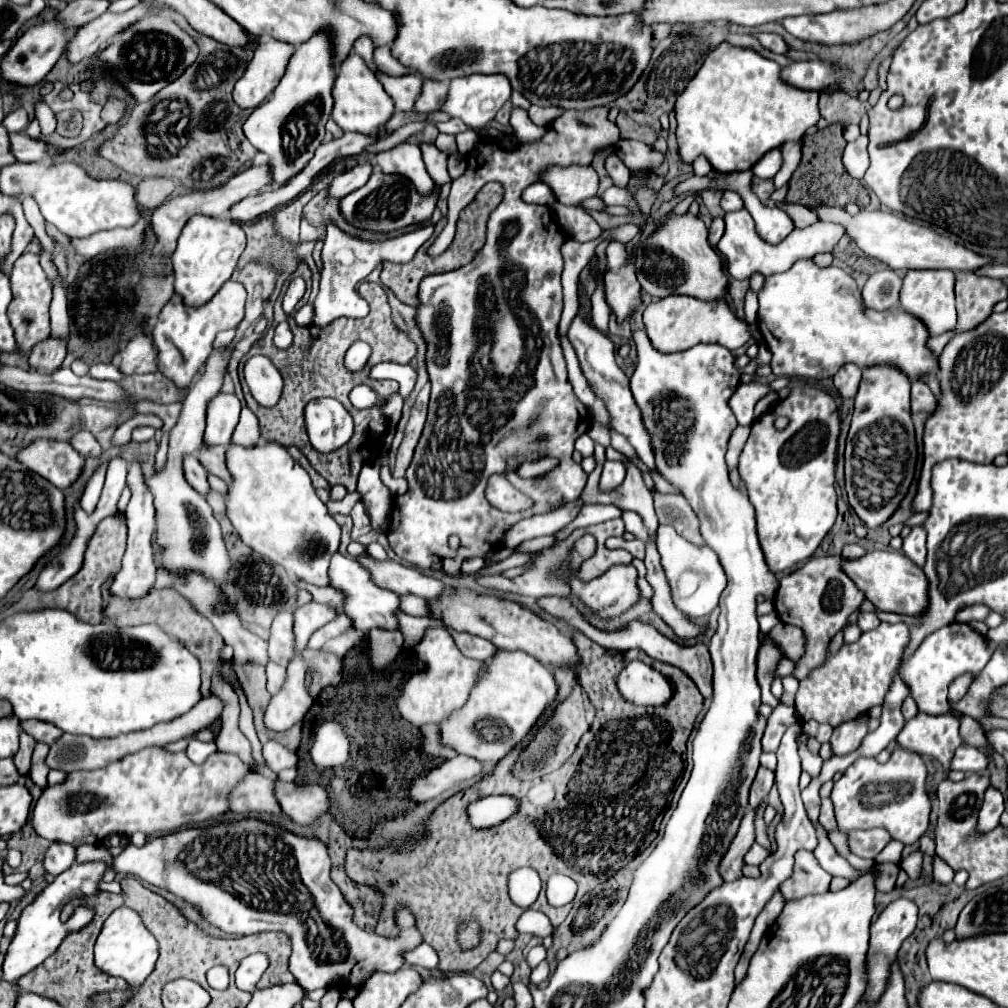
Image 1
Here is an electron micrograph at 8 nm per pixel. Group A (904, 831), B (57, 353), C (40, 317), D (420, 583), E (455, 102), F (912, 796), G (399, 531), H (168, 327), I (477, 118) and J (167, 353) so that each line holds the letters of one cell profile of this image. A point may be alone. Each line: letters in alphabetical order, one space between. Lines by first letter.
A F
B
C
D
E I
G
H J

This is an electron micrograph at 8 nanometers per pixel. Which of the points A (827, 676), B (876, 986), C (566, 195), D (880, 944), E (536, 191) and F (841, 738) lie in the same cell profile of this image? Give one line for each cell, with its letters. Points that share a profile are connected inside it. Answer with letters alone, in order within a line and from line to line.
A
B D
C
E
F

